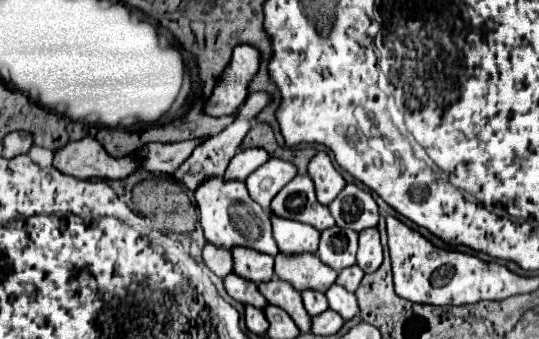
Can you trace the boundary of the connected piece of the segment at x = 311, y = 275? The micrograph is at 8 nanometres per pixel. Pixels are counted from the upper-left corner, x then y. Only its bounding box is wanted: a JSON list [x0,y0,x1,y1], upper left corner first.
[275,254,337,292]

